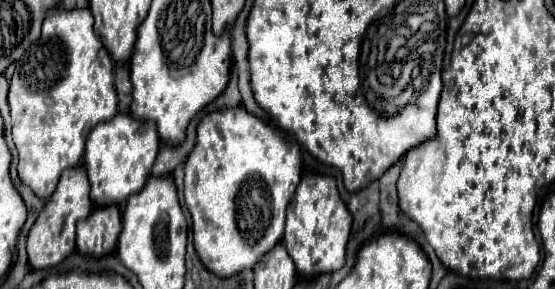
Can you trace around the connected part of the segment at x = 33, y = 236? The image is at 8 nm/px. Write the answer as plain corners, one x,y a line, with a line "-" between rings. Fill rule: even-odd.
82,165
74,169
66,169
60,179
54,195
46,203
46,207
40,211
36,217
34,225
28,231
28,241
26,241
26,251
28,251
28,261
32,269
46,269
62,263
74,249
76,249
76,223
86,219
92,211
92,201
90,201
90,187
86,179
86,169

